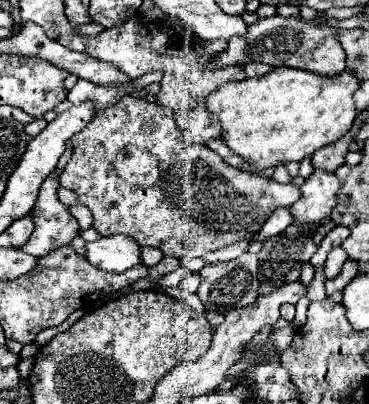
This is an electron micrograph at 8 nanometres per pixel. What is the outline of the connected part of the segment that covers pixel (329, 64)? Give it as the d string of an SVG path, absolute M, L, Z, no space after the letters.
M319 16L313 22L303 18L261 18L253 26L249 26L249 36L233 38L229 46L215 56L209 68L217 68L221 64L249 64L263 62L269 66L287 66L301 68L319 76L337 76L345 70L345 52L341 52L341 44L337 44L335 28L327 28L325 20Z

